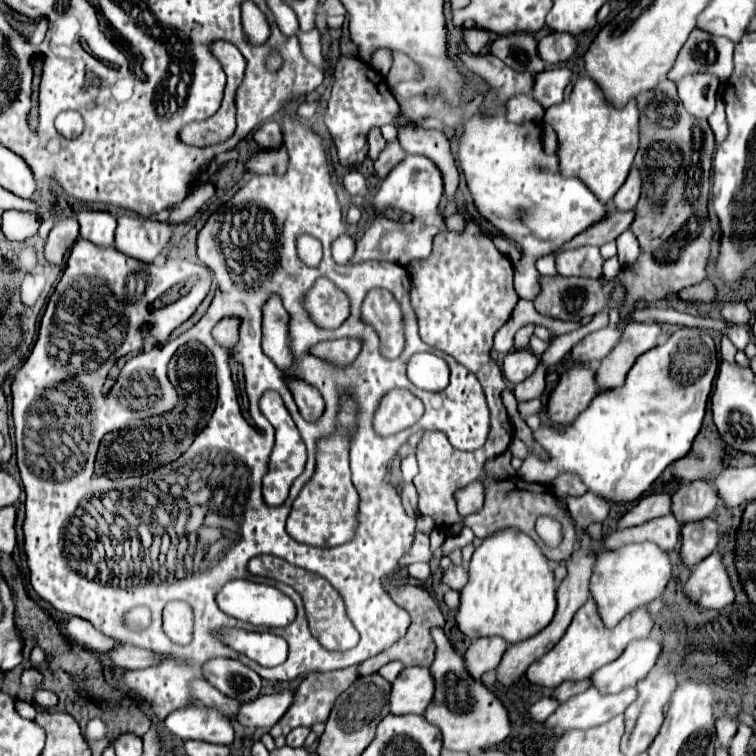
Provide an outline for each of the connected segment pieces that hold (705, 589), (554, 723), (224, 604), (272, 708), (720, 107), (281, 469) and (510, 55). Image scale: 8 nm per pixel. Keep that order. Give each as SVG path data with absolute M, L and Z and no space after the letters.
M713 552L691 570L685 592L691 600L707 610L719 610L735 600L735 590L719 552Z
M589 688L583 694L573 696L561 704L549 718L547 726L559 730L571 728L593 728L611 720L617 714L623 714L625 708L637 698L637 688L625 688L619 694L601 694L597 688Z
M231 580L227 582L219 592L217 592L217 604L221 610L225 610L229 616L239 618L243 622L251 622L254 626L263 626L266 628L285 627L296 617L296 607L289 596L285 596L281 590L251 582L251 580Z
M283 690L277 694L259 696L253 702L241 704L237 720L247 728L269 732L289 710L293 700L295 700L295 690Z
M718 96L716 100L715 112L709 116L709 126L715 134L715 142L721 144L727 134L729 134L729 126L727 126L725 104L722 101L722 96Z
M265 392L261 396L261 412L265 414L265 418L273 424L275 428L275 448L269 460L269 472L263 480L263 500L269 506L281 506L289 494L289 488L293 484L293 480L303 472L305 460L307 460L307 452L305 452L305 444L299 436L299 430L289 414L289 410L285 408L281 396L277 396L277 392Z
M529 32L497 36L491 42L491 52L517 72L529 72L535 76L545 70L545 62L537 54L537 40Z

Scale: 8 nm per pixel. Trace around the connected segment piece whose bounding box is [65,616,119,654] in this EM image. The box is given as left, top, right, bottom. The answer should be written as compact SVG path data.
M71 616L71 618L67 620L65 632L67 632L67 636L69 636L73 642L77 642L77 644L93 650L93 652L101 652L101 654L119 644L117 640L113 640L113 638L101 634L99 630L95 630L95 628L91 626L91 622L87 622L87 620L83 620L83 618L77 618L77 616Z

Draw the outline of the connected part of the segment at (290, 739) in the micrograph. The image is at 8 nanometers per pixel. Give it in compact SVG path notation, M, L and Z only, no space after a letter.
M295 728L287 734L287 744L289 746L303 746L307 734L309 734L309 728Z

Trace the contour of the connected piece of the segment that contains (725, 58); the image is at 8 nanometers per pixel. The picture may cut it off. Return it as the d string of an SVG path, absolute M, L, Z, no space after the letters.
M697 28L681 48L669 78L677 82L685 72L713 72L721 82L733 74L733 42Z

